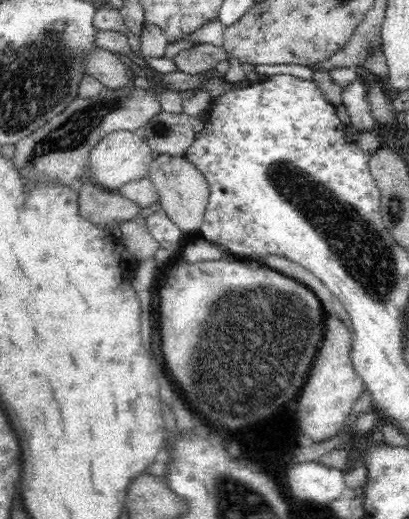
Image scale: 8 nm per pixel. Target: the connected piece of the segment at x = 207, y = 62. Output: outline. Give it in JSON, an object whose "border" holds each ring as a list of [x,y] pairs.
{"border":[[[197,44],[177,52],[172,60],[176,71],[193,75],[215,69],[219,63],[229,59],[230,55],[222,45]]]}

